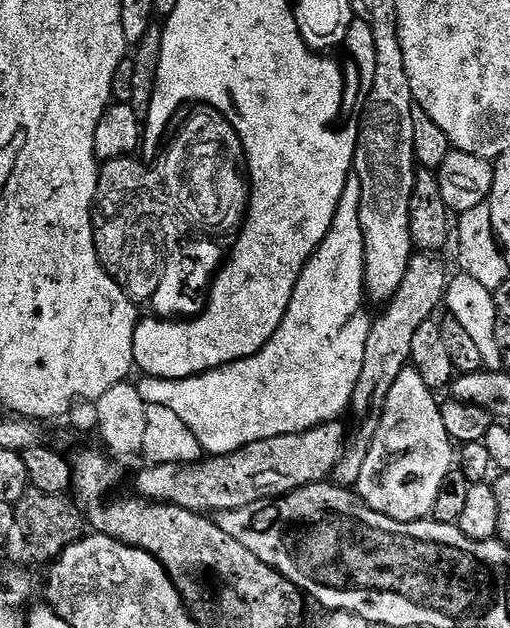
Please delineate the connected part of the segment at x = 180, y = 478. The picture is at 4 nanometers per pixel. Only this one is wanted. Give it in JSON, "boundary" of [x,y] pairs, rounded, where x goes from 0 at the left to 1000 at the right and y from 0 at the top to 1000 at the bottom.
{"boundary":[[[659,667],[653,670],[639,670],[635,677],[624,677],[612,683],[600,683],[588,689],[576,689],[575,693],[543,693],[535,699],[512,699],[504,705],[488,705],[478,715],[467,715],[455,721],[441,721],[435,725],[414,725],[404,731],[392,731],[386,734],[376,734],[373,737],[353,737],[349,740],[296,740],[280,747],[273,753],[273,761],[267,763],[265,772],[273,780],[269,780],[271,790],[275,793],[288,793],[290,798],[316,798],[329,804],[345,804],[357,811],[369,811],[375,815],[392,817],[400,820],[420,820],[431,817],[433,814],[449,814],[451,811],[480,811],[484,812],[490,804],[506,804],[510,801],[522,799],[525,795],[537,795],[541,791],[557,791],[561,785],[575,783],[576,779],[588,779],[606,771],[622,771],[625,768],[639,768],[643,761],[649,760],[647,753],[655,750],[665,740],[665,732],[673,728],[673,715],[682,713],[684,709],[684,683],[673,678],[675,672],[671,669]]]}

